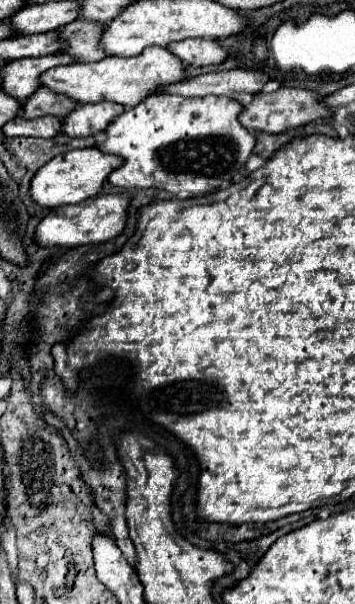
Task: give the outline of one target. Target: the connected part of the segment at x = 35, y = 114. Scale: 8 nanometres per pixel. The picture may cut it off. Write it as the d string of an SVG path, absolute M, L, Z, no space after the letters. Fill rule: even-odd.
M41 86L33 96L29 96L25 100L25 106L23 106L21 114L25 118L39 118L39 116L49 116L49 114L57 116L57 118L63 118L75 106L77 106L77 102L71 100L69 96L63 98L57 92L51 92L49 88Z

